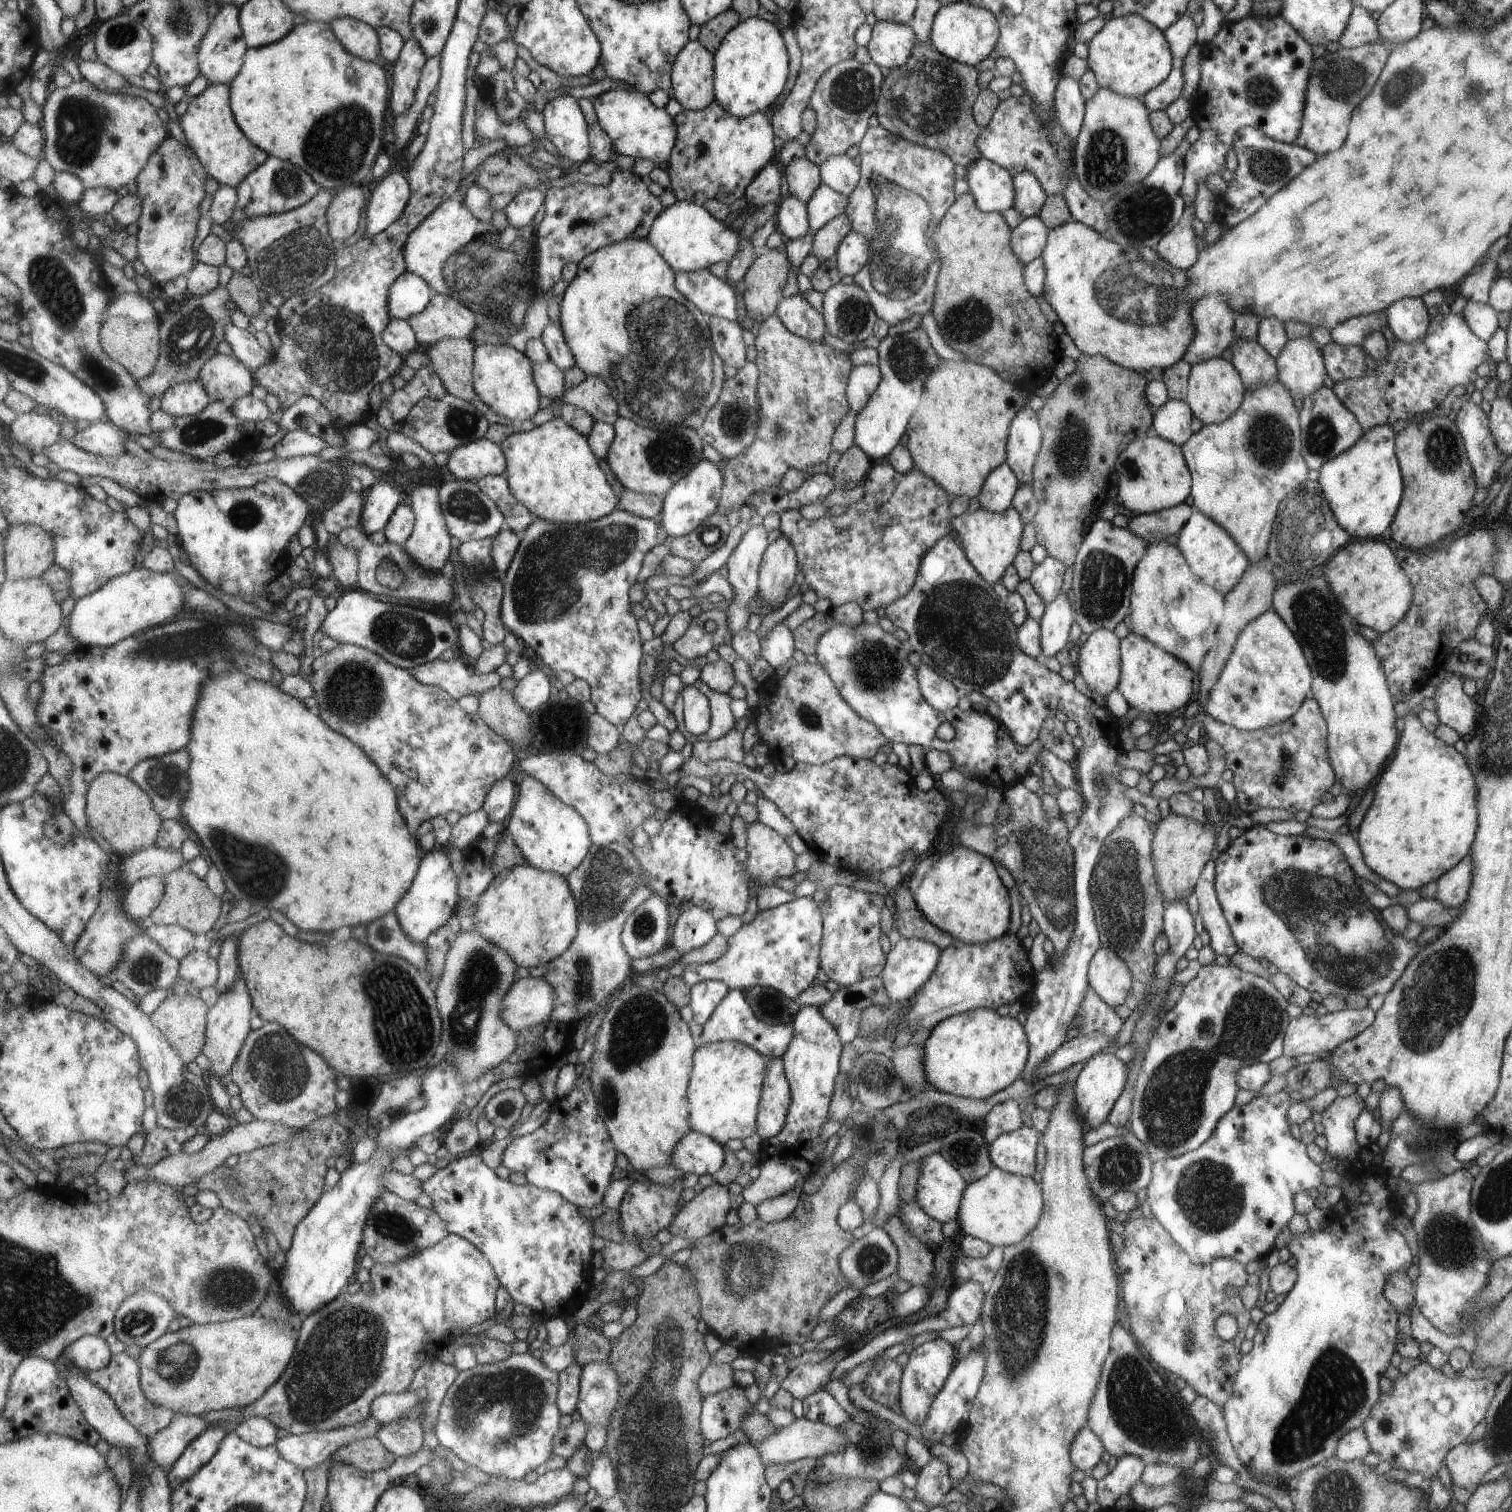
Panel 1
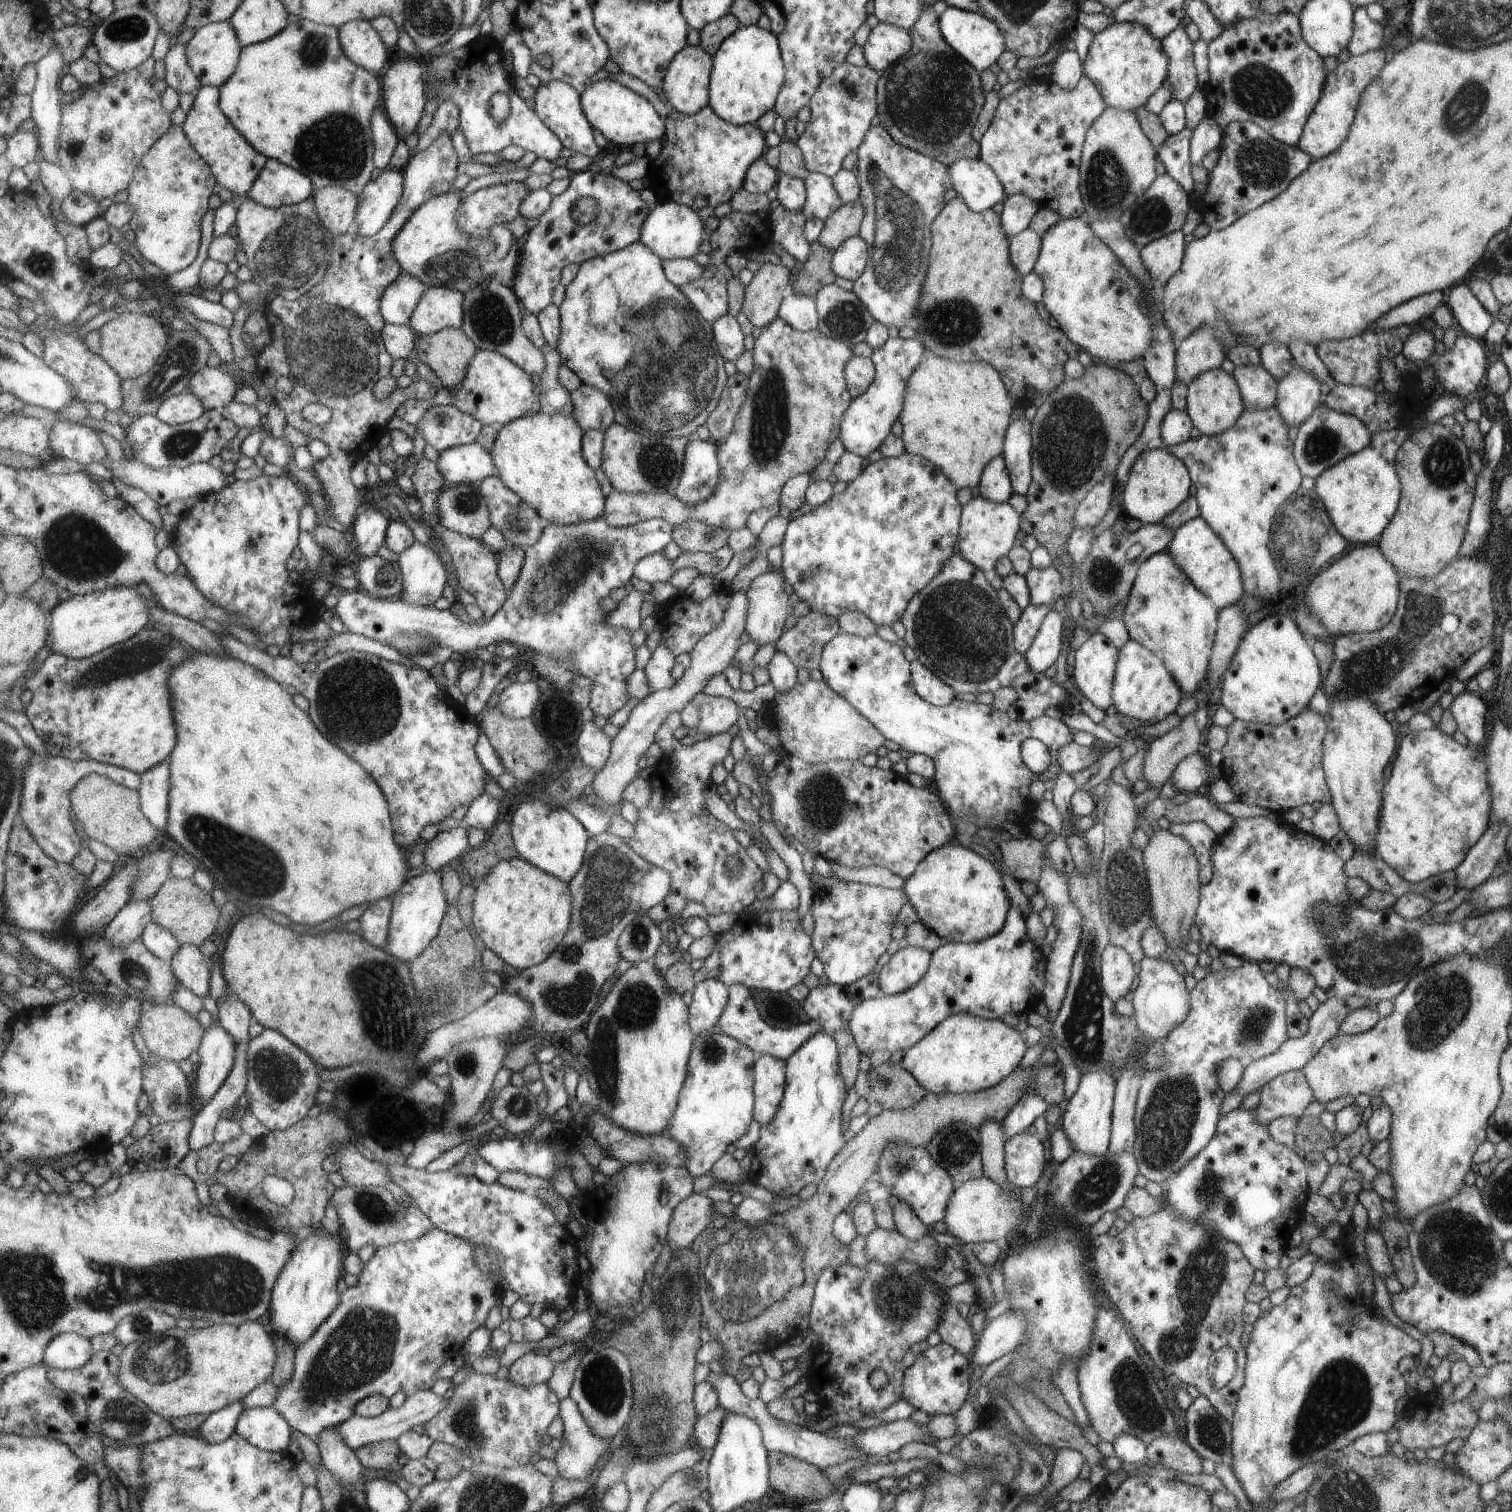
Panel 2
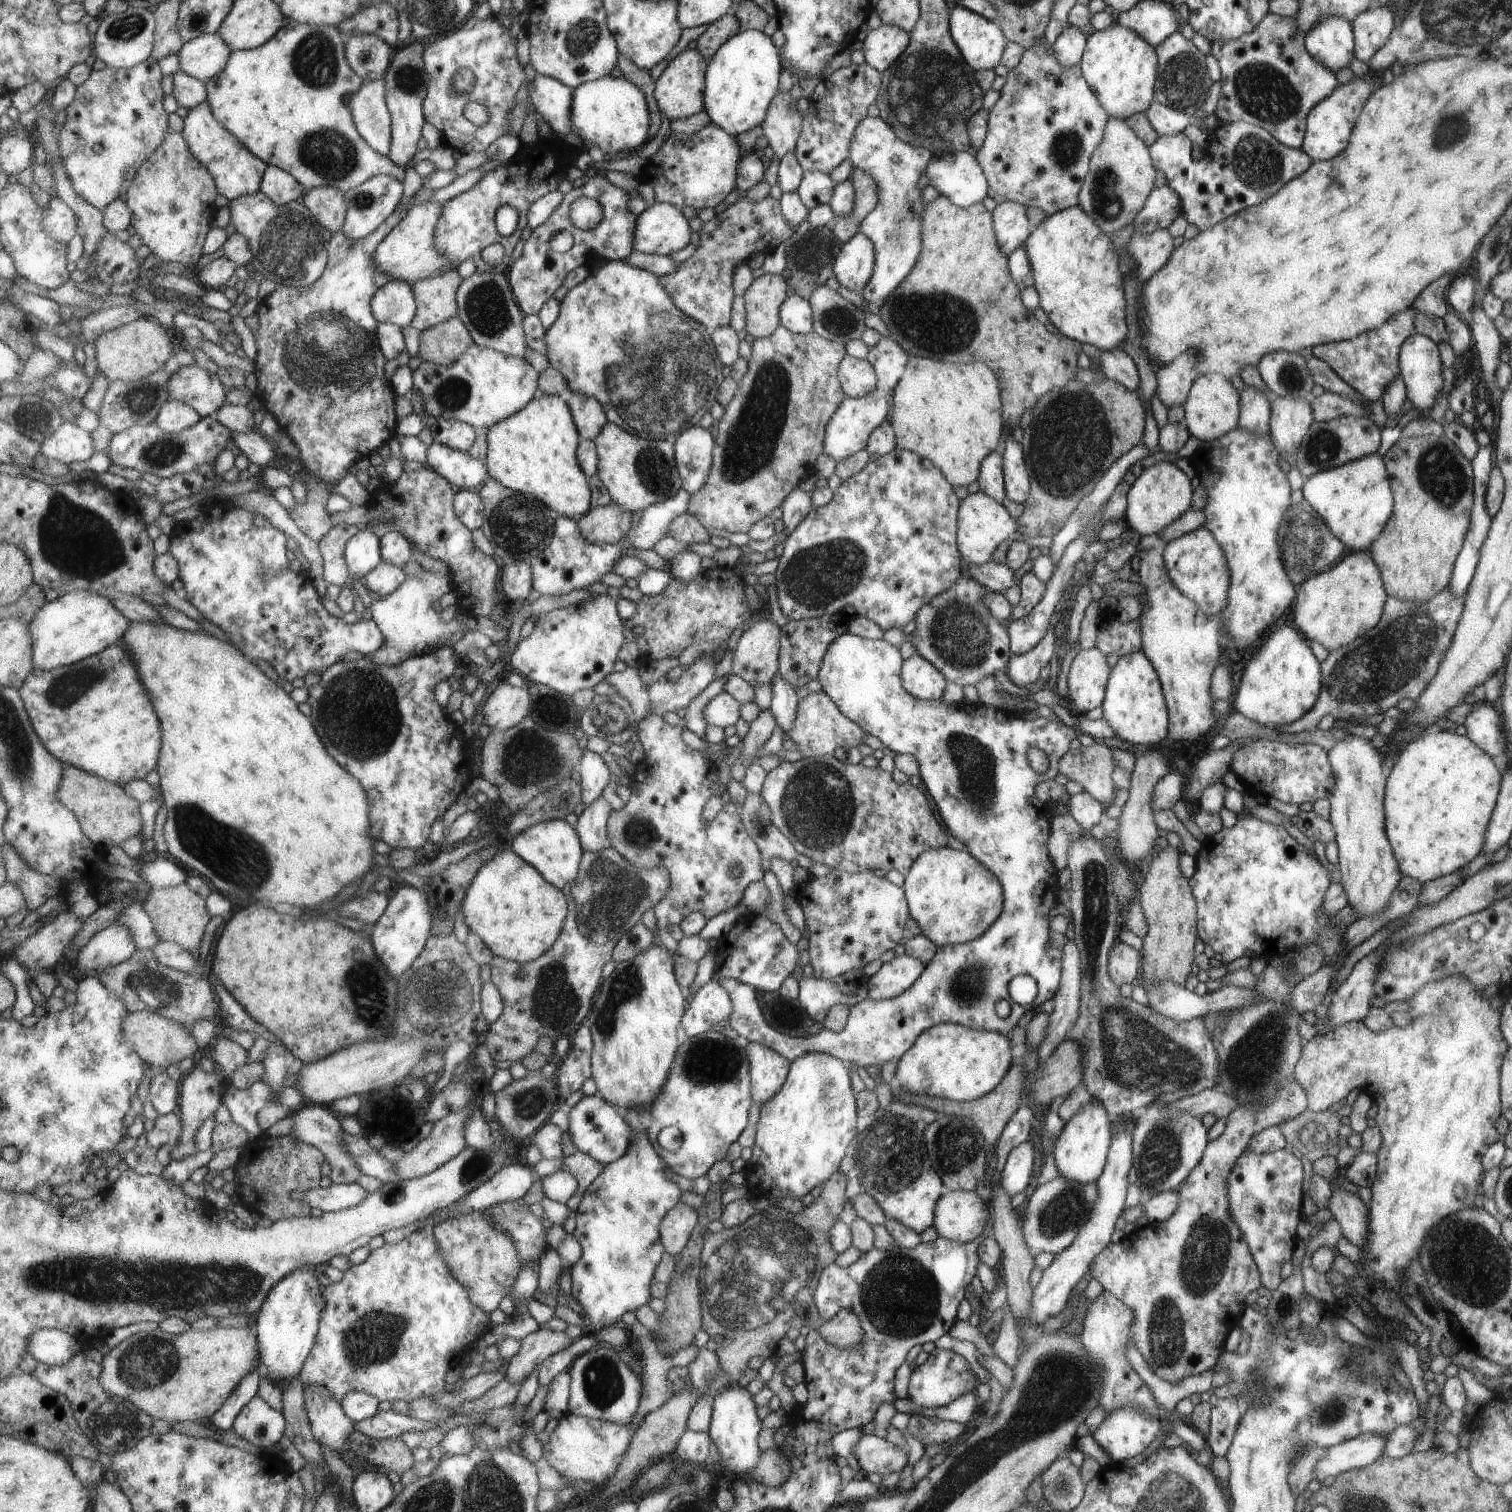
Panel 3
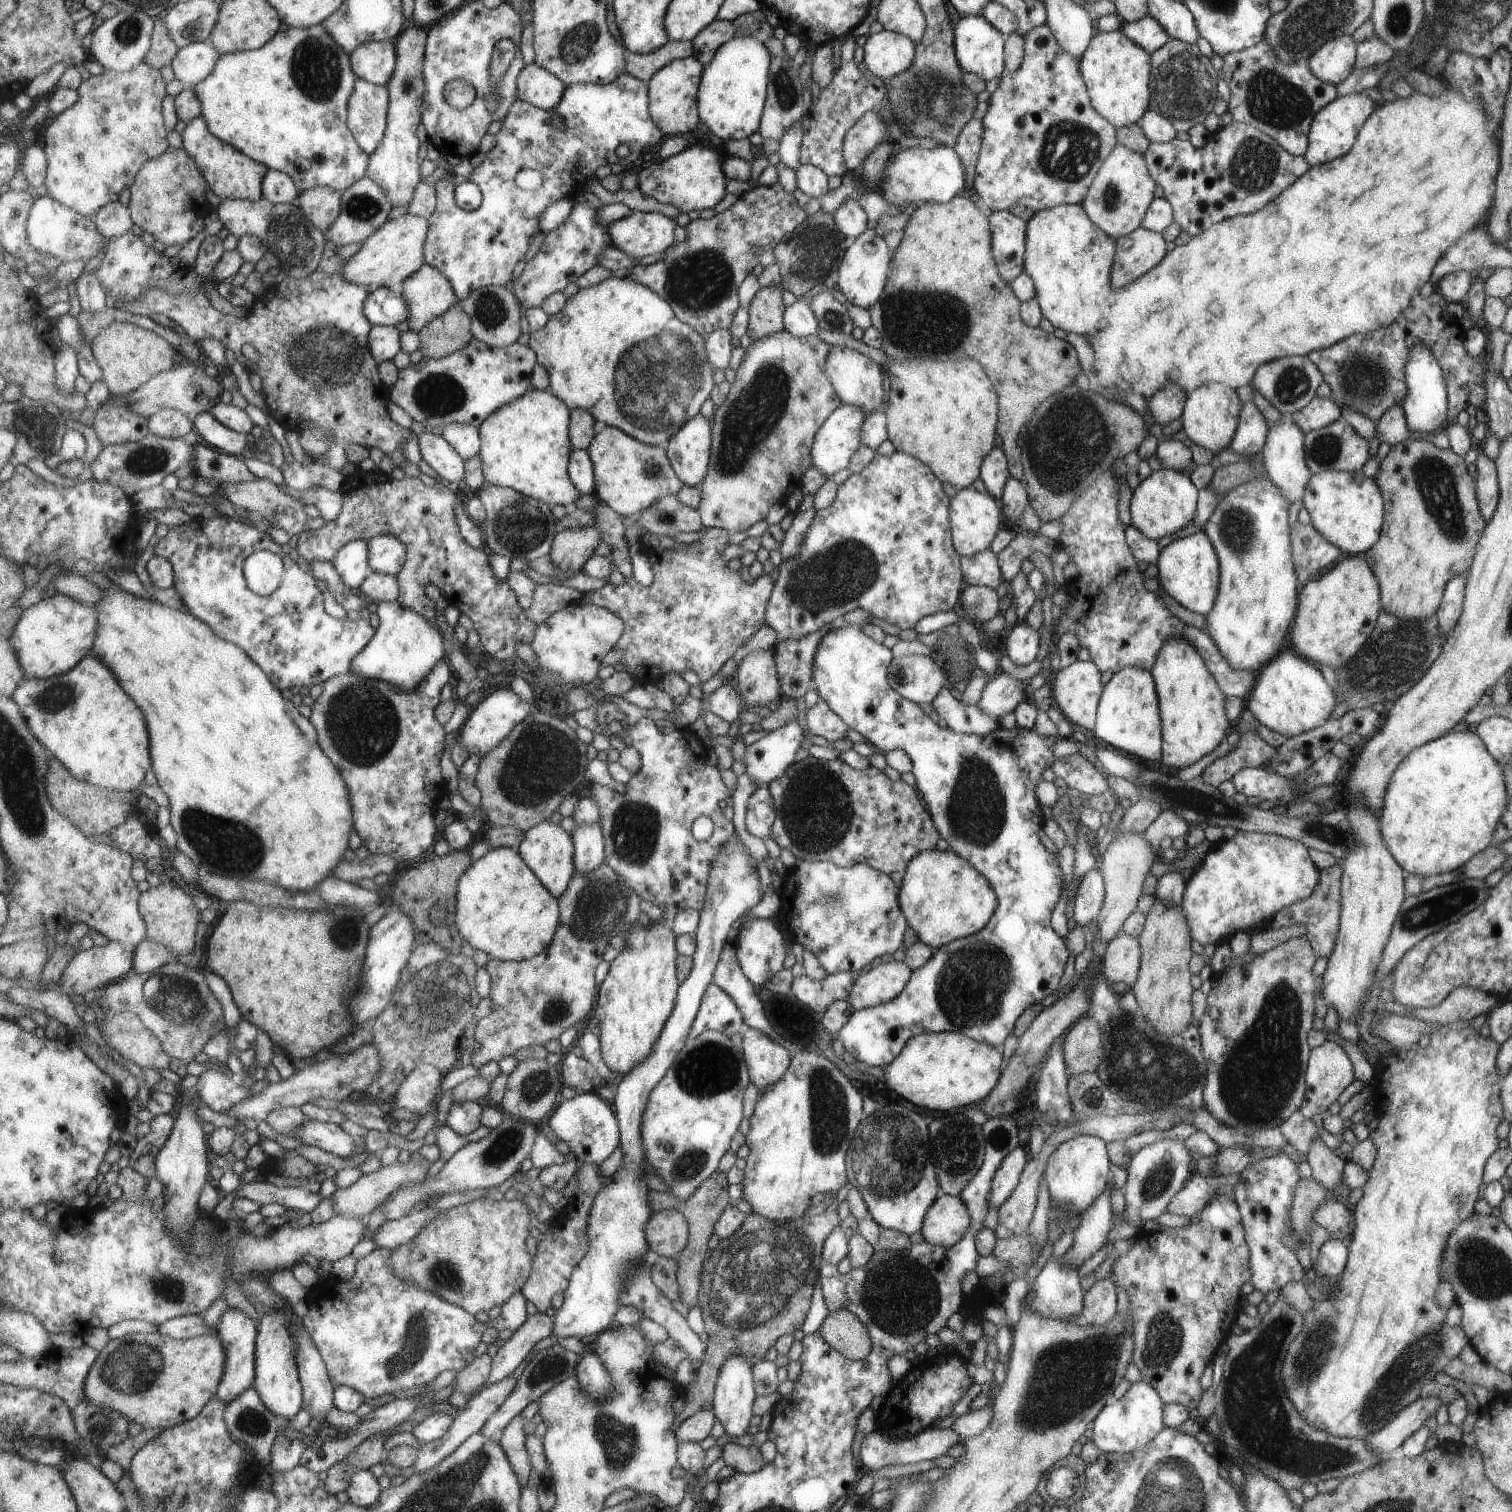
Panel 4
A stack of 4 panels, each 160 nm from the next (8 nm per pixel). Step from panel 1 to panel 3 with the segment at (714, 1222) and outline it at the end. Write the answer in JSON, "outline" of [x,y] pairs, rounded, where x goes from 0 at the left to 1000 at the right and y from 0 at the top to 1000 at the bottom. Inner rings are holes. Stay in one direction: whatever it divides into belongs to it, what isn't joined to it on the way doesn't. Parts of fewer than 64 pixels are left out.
{"outline":[[[451,796],[440,803],[437,815],[441,829],[448,831],[452,827],[461,808],[461,800]]]}

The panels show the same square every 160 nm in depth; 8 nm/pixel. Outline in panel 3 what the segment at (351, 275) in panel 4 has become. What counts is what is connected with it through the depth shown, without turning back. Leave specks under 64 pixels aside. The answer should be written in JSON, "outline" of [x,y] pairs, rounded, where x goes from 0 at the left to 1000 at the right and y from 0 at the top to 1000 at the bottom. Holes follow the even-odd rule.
{"outline":[[[286,132],[280,133],[272,136],[265,147],[256,155],[248,165],[247,171],[253,181],[256,181],[261,185],[275,187],[280,185],[288,184],[302,177],[296,173],[287,162],[288,153],[292,144],[294,135]]]}

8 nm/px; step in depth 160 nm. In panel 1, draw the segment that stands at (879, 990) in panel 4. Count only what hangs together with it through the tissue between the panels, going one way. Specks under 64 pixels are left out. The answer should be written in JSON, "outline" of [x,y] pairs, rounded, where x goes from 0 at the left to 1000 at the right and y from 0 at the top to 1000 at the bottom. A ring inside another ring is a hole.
{"outline":[[[610,621],[595,622],[587,631],[586,641],[581,644],[589,663],[600,662],[618,643],[622,629]]]}

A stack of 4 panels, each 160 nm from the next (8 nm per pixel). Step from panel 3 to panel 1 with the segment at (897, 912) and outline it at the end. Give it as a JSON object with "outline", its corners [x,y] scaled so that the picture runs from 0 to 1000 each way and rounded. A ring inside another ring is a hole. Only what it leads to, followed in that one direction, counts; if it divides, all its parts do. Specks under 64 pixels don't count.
{"outline":[[[551,585],[545,595],[541,597],[541,601],[544,608],[544,620],[542,622],[542,640],[544,642],[548,648],[554,651],[562,651],[573,647],[573,646],[580,646],[583,643],[584,636],[586,636],[583,626],[581,626],[581,603],[584,601],[584,593],[580,591],[566,589],[558,585]]]}

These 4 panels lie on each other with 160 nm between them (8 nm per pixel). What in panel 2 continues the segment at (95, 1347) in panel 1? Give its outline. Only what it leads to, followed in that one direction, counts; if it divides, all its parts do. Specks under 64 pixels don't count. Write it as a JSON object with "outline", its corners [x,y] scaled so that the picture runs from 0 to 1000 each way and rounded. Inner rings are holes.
{"outline":[[[50,882],[38,884],[30,893],[29,902],[38,905],[52,905],[59,902],[63,894],[58,885]]]}

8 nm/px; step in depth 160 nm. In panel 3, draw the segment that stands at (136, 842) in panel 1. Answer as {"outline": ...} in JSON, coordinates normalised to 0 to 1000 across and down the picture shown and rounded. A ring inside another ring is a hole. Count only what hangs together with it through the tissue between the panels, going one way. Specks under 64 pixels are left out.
{"outline":[[[43,506],[38,522],[38,528],[52,539],[54,548],[62,557],[69,561],[79,560],[85,554],[93,553],[95,548],[93,530],[84,525],[81,520],[72,517],[48,506]]]}

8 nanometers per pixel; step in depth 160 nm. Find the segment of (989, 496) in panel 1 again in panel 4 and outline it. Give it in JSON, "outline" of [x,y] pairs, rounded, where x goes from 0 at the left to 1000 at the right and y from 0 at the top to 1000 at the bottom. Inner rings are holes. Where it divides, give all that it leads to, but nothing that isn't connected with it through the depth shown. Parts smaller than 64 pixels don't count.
{"outline":[[[658,295],[650,302],[647,316],[650,319],[652,325],[661,329],[665,318],[668,315],[665,303],[662,296]]]}

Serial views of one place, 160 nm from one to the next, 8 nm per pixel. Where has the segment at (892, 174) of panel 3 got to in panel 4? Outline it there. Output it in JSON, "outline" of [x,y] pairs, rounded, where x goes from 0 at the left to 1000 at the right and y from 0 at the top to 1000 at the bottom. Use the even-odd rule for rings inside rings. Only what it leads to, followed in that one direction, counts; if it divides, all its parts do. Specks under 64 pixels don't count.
{"outline":[[[576,72],[560,88],[559,93],[557,94],[557,103],[559,104],[560,112],[563,114],[568,112],[569,107],[583,93],[590,96],[593,94],[579,72]]]}

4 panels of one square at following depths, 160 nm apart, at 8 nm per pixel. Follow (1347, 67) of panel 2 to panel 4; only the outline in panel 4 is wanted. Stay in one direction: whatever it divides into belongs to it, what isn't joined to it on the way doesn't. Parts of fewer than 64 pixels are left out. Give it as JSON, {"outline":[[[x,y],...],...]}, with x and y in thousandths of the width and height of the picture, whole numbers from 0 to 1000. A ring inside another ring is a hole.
{"outline":[[[894,62],[883,64],[882,67],[872,72],[868,76],[865,87],[865,97],[861,103],[864,108],[868,110],[891,102],[892,98],[895,97],[897,87],[904,77],[908,74],[909,69],[904,62]]]}

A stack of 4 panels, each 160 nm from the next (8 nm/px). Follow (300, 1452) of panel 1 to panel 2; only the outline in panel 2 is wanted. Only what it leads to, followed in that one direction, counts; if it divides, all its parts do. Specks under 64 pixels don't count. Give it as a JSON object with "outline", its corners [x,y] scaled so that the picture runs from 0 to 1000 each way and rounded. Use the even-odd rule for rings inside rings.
{"outline":[[[285,919],[278,919],[275,922],[271,923],[264,931],[258,931],[254,935],[249,937],[241,938],[236,935],[231,938],[228,941],[224,942],[224,947],[227,948],[228,954],[233,958],[251,954],[253,952],[263,952],[268,947],[272,946],[274,943],[280,943],[288,938],[296,930],[297,930],[297,922],[290,923]]]}

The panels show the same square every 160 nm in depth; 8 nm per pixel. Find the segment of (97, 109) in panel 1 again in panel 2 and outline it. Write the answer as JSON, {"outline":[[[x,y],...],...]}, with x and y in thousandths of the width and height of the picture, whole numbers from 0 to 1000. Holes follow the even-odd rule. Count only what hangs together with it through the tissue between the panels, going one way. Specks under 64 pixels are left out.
{"outline":[[[99,38],[95,43],[89,45],[87,47],[83,47],[78,48],[76,52],[69,53],[63,56],[55,56],[55,62],[53,62],[52,65],[48,66],[47,68],[40,69],[40,74],[42,74],[42,79],[40,79],[40,90],[39,90],[39,108],[46,115],[48,124],[56,128],[60,128],[63,130],[64,132],[68,132],[68,131],[74,131],[80,127],[80,126],[85,126],[87,120],[89,120],[89,114],[94,108],[94,105],[97,104],[97,101],[100,100],[100,98],[115,83],[113,81],[113,75],[109,73],[107,67],[107,62],[105,62],[103,58],[101,58],[101,52],[103,52],[103,42],[104,40],[103,38]]]}

